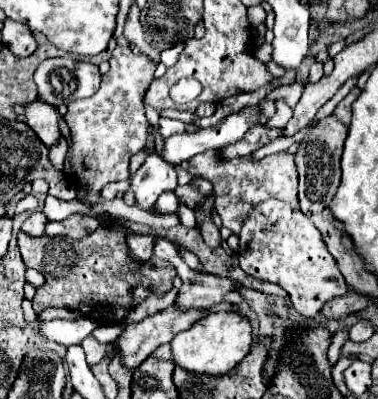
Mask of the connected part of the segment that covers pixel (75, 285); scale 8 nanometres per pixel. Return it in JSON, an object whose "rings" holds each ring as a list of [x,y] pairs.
{"rings":[[[98,226],[82,240],[64,236],[40,236],[32,238],[24,232],[18,234],[18,248],[22,252],[26,268],[36,268],[44,274],[46,284],[36,290],[32,300],[34,310],[46,308],[70,308],[80,310],[84,316],[98,324],[120,324],[132,308],[132,292],[136,286],[150,286],[156,296],[166,294],[172,288],[176,270],[158,258],[150,258],[144,266],[138,266],[126,256],[126,238],[118,230]]]}

